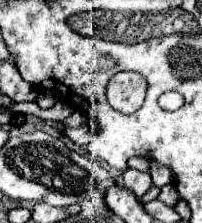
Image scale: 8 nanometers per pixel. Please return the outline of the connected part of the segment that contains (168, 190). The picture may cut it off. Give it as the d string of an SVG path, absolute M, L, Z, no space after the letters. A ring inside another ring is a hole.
M166 184L166 186L160 188L160 196L158 196L158 198L164 200L164 202L168 202L170 206L174 206L180 196L178 196L178 192L174 190L174 184Z

